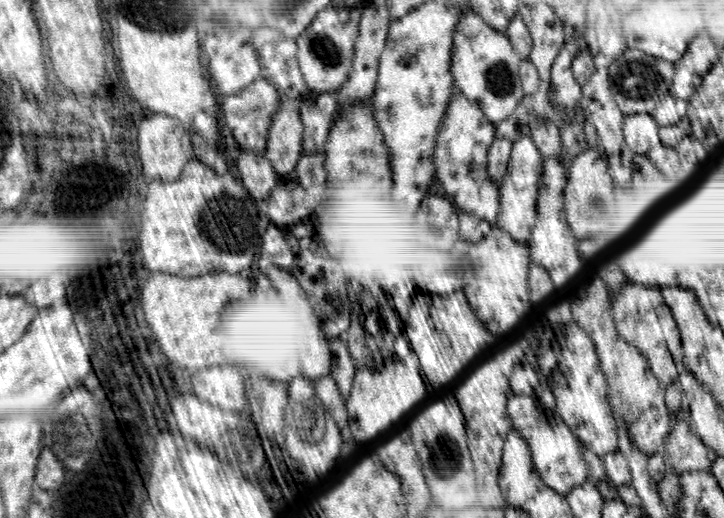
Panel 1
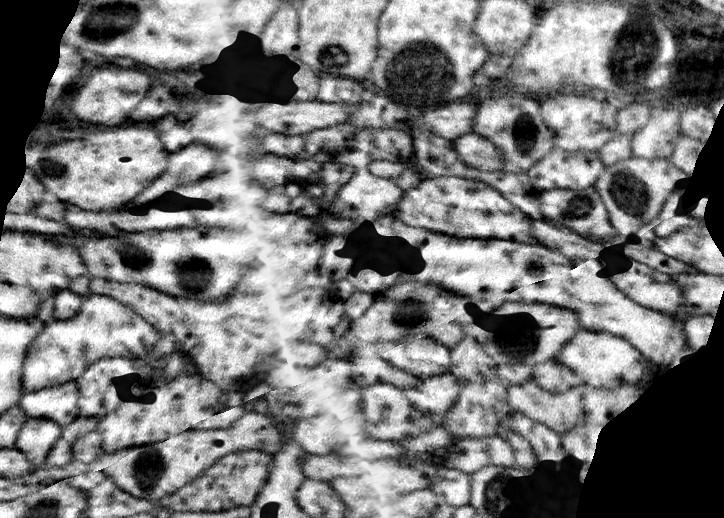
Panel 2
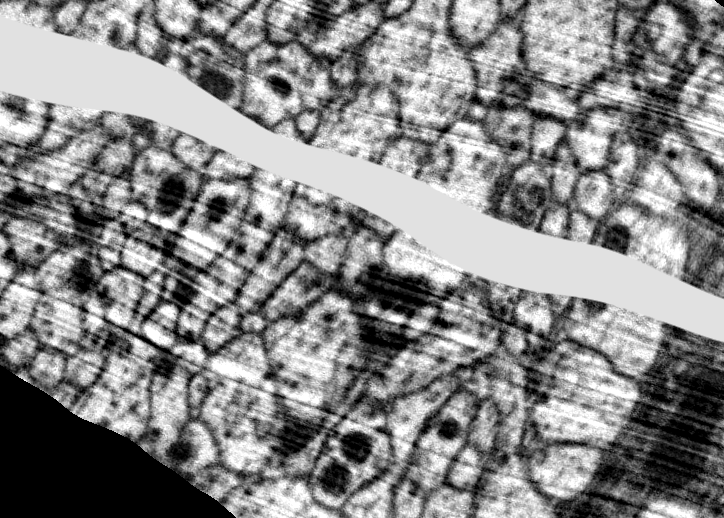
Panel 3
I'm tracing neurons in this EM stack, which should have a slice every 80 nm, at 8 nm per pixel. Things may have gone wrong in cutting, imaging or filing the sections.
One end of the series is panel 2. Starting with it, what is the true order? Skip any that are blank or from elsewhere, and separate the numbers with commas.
2, 1, 3

